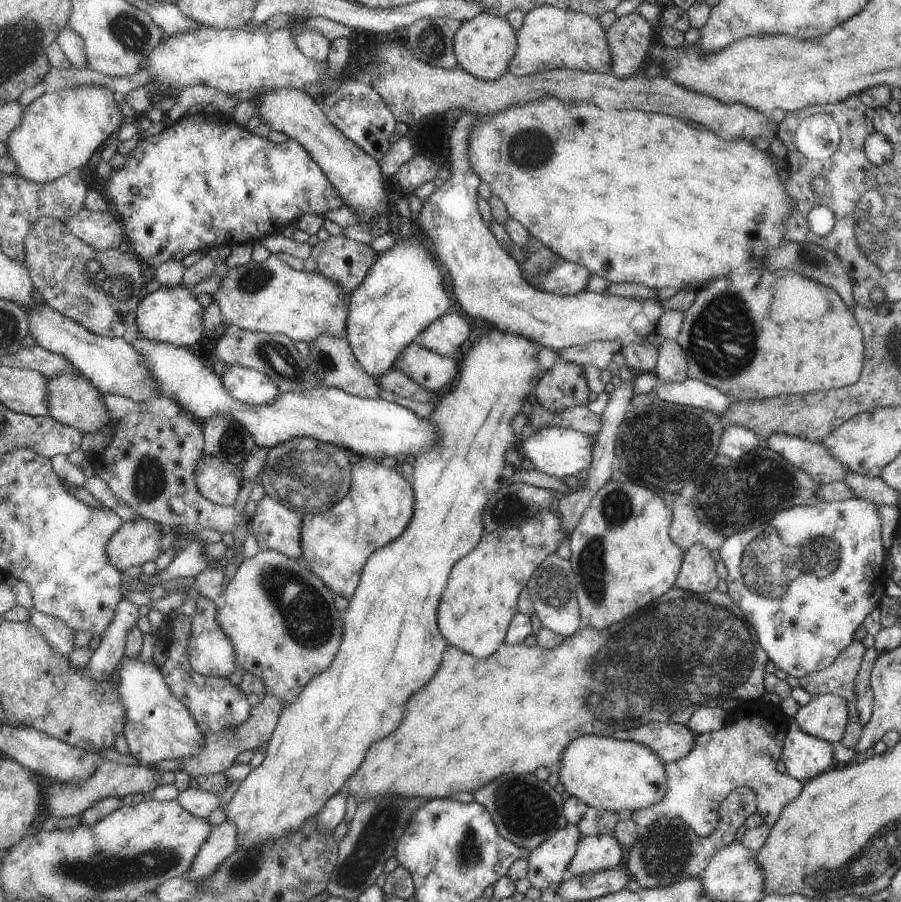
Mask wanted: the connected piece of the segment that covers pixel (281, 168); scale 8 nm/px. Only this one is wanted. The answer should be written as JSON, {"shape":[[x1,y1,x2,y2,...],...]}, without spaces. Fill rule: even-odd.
{"shape":[[197,112,187,113,183,118,175,121,172,125,167,125,162,131,155,135,139,141,137,146,127,155,126,163,117,170,112,170,109,181,101,178,104,188,109,193,109,200,115,204,115,210,120,213,122,224,126,231,127,238,132,244,132,252,141,258,154,269,171,259,183,260,191,252,204,251,208,247,217,248,223,245,234,244,255,244,270,234,283,233,284,229,290,227,300,216,304,214,322,216,325,211,339,208,343,205,342,197,335,190,331,192,332,183,323,174,318,163,310,157,310,154,296,140,286,139,285,142,275,144,266,138,260,138,252,131,242,127,231,115,221,112,208,113]]}

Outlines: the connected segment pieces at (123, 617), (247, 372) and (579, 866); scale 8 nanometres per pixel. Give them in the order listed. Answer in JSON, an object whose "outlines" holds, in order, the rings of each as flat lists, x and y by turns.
{"outlines":[[[125,597,119,602,114,620,111,621,106,633,102,634,101,643,86,666,94,679,99,682,106,681,115,672,119,662,127,656,126,644,129,633,139,624,142,614,140,606,135,602]],[[241,365,225,366,224,385,239,400,252,405,266,405,279,398,277,384,257,369]],[[613,834,582,835,563,880,616,867,623,858,619,843]]]}

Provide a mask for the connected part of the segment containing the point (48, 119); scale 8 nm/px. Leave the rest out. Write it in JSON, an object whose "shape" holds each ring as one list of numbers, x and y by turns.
{"shape":[[81,85,43,94,26,105,22,125,6,142,7,152,17,164,16,174,30,181,48,183,71,170,81,169,125,123,118,100,109,87]]}

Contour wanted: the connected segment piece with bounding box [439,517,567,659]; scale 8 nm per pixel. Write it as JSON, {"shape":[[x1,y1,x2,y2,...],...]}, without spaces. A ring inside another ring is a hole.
{"shape":[[549,517,541,524,523,524,507,530,495,529,488,533,483,532,475,550,463,556,459,560,459,566,451,570,451,582,447,582,447,594,443,590,439,601,439,630,446,639,447,646,459,648,475,658,489,657,505,641,510,621,518,612,518,594,526,586,542,560,555,551,563,538,567,538,567,534,554,517]]}

